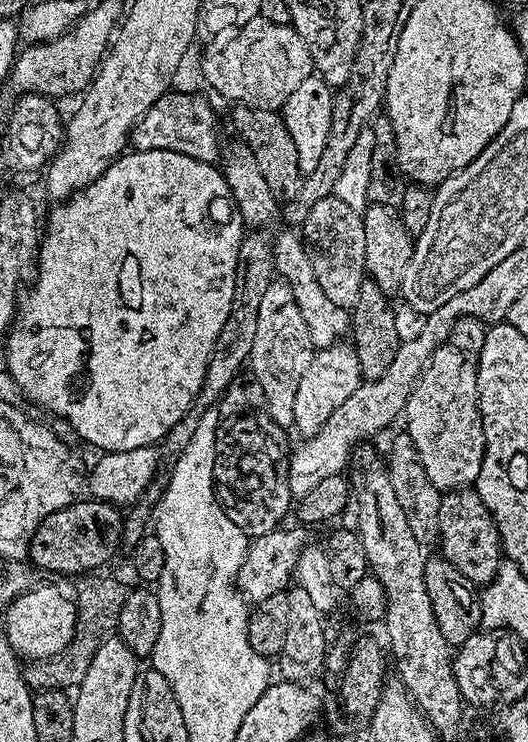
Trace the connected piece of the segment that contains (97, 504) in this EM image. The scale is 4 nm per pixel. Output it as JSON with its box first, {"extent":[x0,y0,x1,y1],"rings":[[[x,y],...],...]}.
{"extent":[26,498,122,574],"rings":[[[95,498],[87,499],[77,499],[62,510],[50,514],[31,533],[26,544],[26,556],[37,569],[88,574],[91,568],[100,568],[107,562],[108,555],[121,539],[122,512],[115,504]]]}

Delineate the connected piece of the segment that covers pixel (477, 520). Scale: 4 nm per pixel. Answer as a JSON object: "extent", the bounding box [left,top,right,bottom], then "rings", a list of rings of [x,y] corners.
{"extent":[438,487,502,586],"rings":[[[475,487],[453,488],[441,495],[438,544],[444,547],[442,556],[456,567],[459,575],[479,586],[491,584],[502,567],[500,531]]]}

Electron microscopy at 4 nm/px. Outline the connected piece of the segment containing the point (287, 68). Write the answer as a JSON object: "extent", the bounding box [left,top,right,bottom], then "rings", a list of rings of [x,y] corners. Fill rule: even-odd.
{"extent":[203,18,313,109],"rings":[[[248,18],[243,21],[243,28],[233,40],[223,41],[224,56],[228,56],[228,60],[203,60],[208,64],[208,73],[203,79],[218,95],[232,100],[233,105],[283,109],[286,98],[290,98],[300,83],[313,75],[310,50],[295,28],[287,24],[270,21],[254,24]],[[232,52],[236,52],[236,56],[244,56],[244,60],[232,60]]]}

